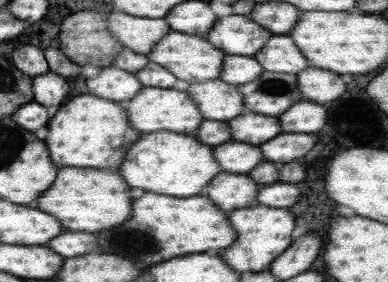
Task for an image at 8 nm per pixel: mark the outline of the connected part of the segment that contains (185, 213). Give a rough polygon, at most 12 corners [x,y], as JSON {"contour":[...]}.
{"contour":[[206,196],[136,198],[100,252],[144,266],[236,240]]}

